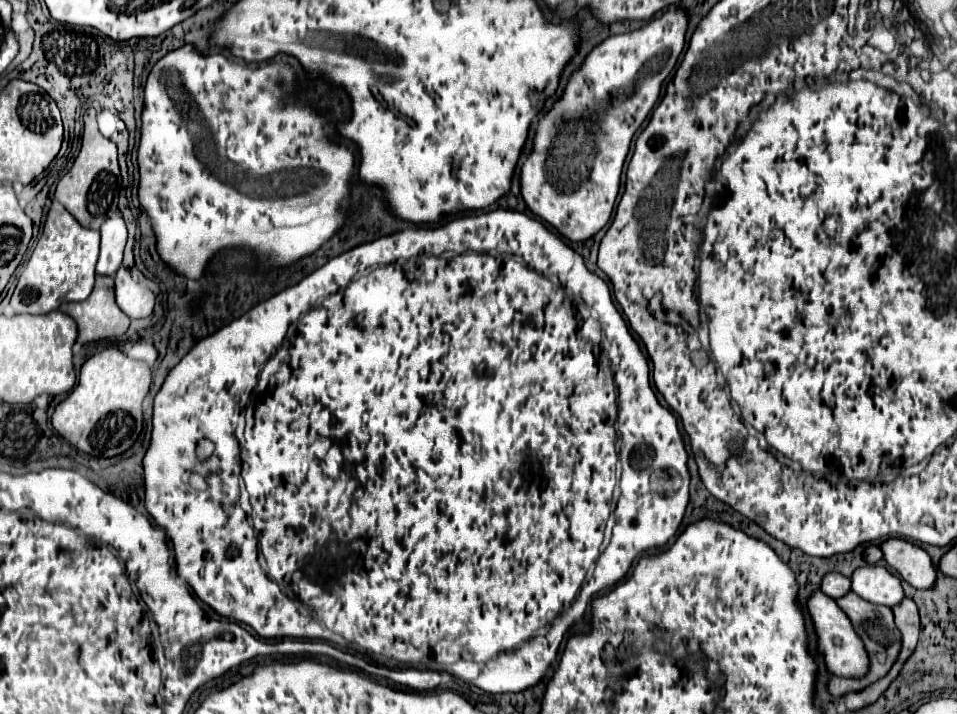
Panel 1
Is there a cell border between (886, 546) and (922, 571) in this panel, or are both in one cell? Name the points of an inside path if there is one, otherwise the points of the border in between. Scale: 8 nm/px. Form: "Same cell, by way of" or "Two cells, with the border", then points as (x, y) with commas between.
Same cell, by way of (903, 560)

